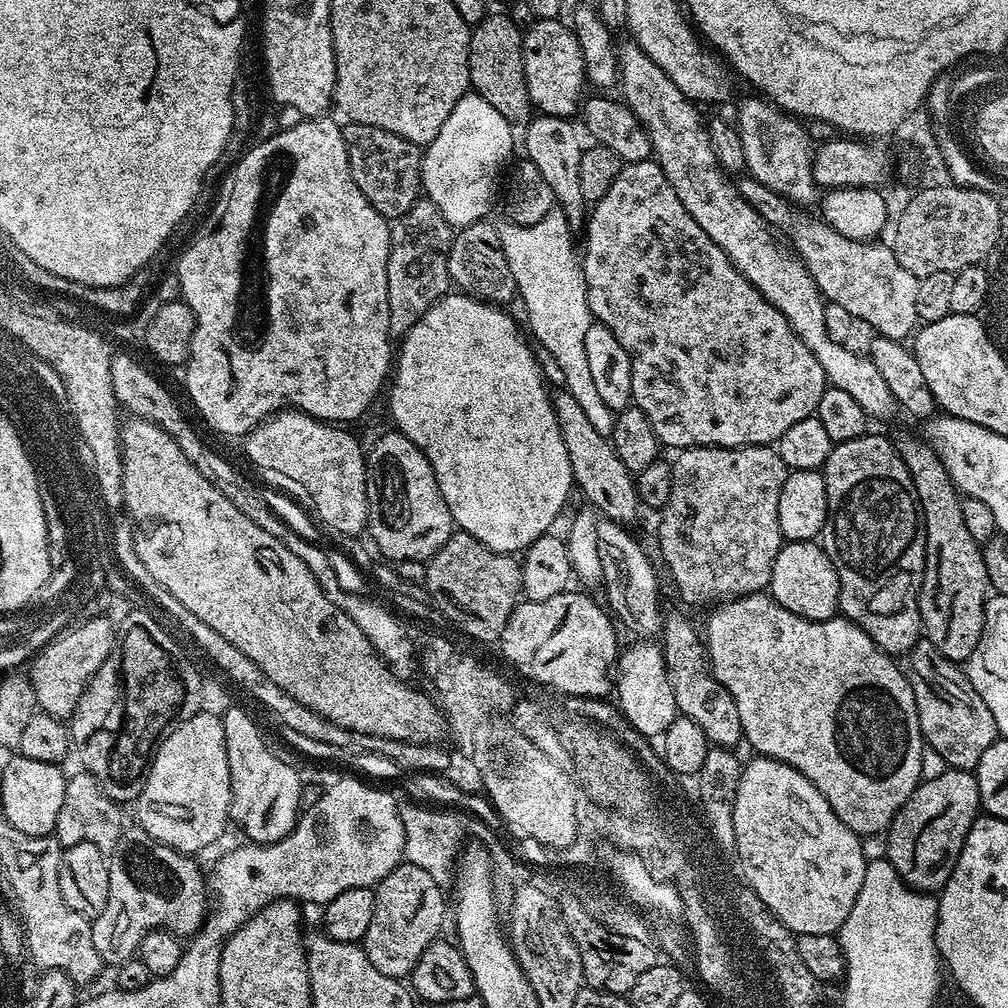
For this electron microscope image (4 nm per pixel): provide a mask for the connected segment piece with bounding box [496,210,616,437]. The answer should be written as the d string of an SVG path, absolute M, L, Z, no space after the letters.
M553 210L542 218L542 222L533 224L516 224L510 218L504 218L496 224L498 238L502 242L502 250L506 254L506 262L510 262L510 274L514 274L514 282L519 303L524 303L524 312L528 315L527 331L536 335L535 343L545 348L552 355L560 376L564 379L563 387L582 406L589 422L598 430L598 434L611 437L616 421L616 413L598 395L594 386L594 377L590 375L590 366L586 362L586 330L594 323L594 317L588 305L588 291L584 281L584 269L578 263L578 244L572 241L574 229L568 225L568 219L559 210Z

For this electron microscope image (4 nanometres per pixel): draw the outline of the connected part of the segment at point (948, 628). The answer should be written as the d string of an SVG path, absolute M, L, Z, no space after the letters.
M912 436L894 440L896 452L912 479L924 520L924 573L918 594L920 623L923 635L941 656L966 662L974 654L978 638L982 638L984 607L990 595L984 549L981 541L970 535L966 518L962 518L962 496L956 484L931 445L921 440Z

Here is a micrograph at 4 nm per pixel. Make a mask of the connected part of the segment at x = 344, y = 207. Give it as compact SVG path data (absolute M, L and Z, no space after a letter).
M325 114L315 118L306 118L298 126L293 128L281 128L277 131L274 138L269 140L261 140L255 146L249 147L246 154L239 157L238 163L231 169L232 172L232 189L228 192L228 205L224 208L224 217L220 220L220 229L212 232L209 236L204 236L201 240L196 240L184 253L180 256L180 261L176 264L175 279L178 281L179 295L185 304L190 306L190 310L196 319L194 326L194 334L190 342L190 350L184 372L184 384L188 387L188 396L192 399L194 407L200 411L200 416L213 428L216 432L221 432L224 436L240 436L247 437L248 433L261 424L263 420L267 420L269 416L281 410L295 410L304 412L307 416L313 416L316 420L325 422L348 422L344 420L356 420L372 403L376 400L376 395L380 392L380 387L385 387L386 381L390 376L390 369L394 364L394 340L390 335L390 302L387 298L387 258L388 252L391 250L391 234L389 232L389 221L385 220L382 214L378 214L378 210L374 210L374 206L370 206L370 202L366 202L366 198L362 194L362 190L358 190L358 186L354 182L354 178L350 174L350 166L348 165L348 151L346 150L346 142L344 141L344 133L341 125L335 124L331 120L331 115Z

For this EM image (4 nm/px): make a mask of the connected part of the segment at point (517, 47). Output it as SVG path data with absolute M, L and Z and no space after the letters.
M489 14L472 28L468 47L468 83L475 95L486 98L513 126L527 125L534 112L524 73L524 37L507 14Z

